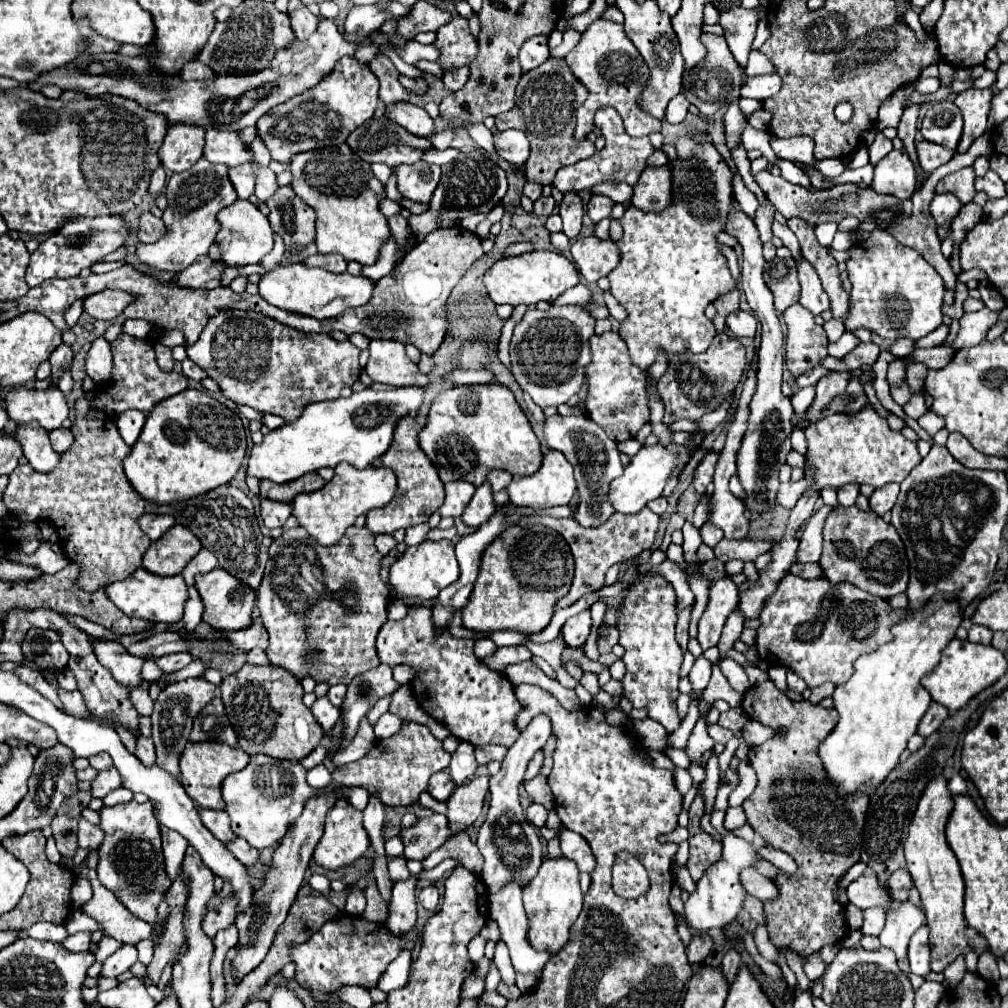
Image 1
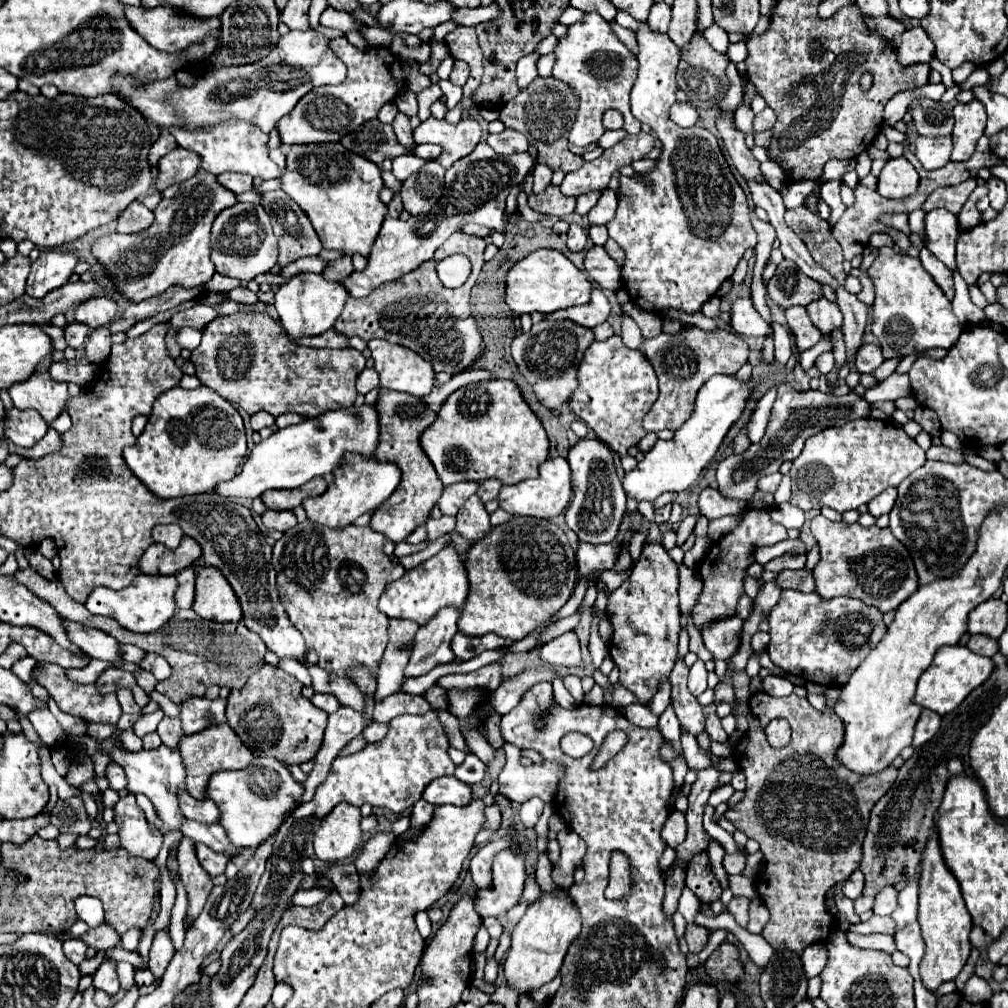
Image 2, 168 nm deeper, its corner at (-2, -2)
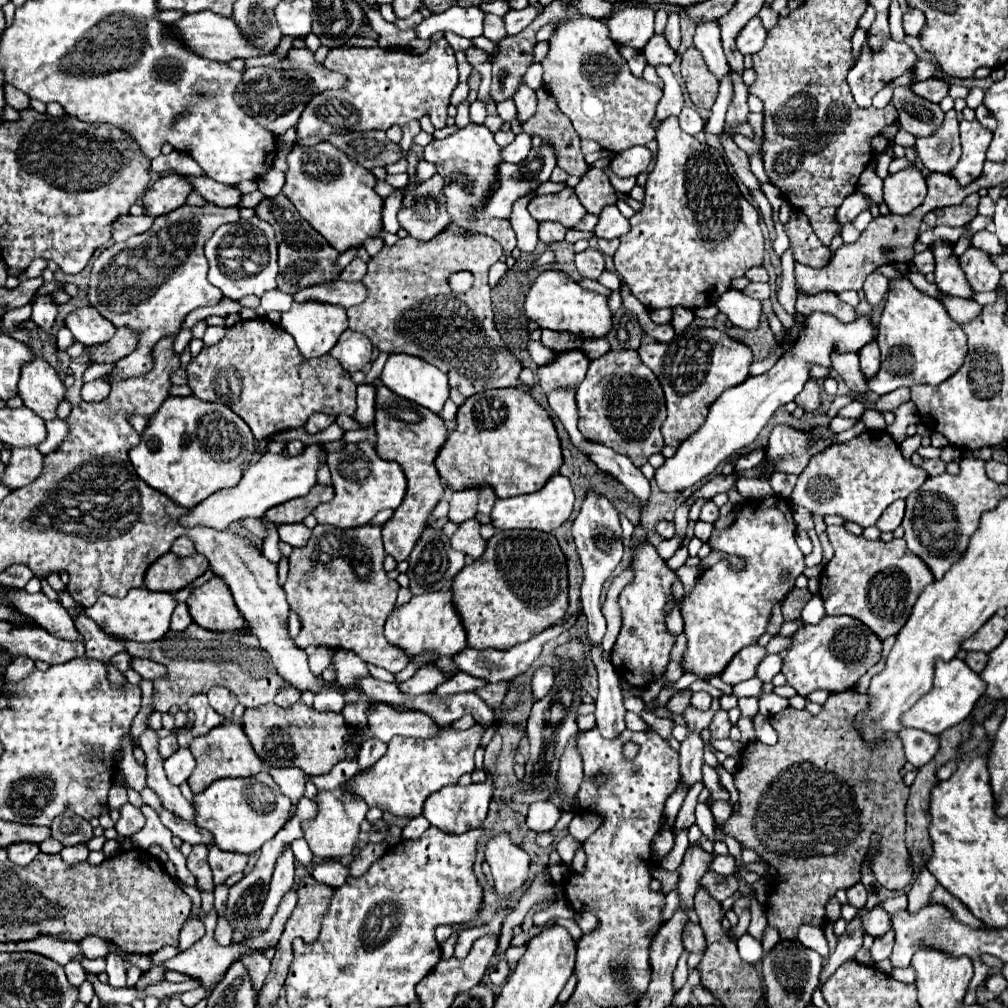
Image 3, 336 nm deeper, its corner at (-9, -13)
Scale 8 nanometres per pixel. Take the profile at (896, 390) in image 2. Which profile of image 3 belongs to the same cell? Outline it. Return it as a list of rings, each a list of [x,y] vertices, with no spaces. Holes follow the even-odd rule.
[[[836,416],[830,421],[829,426],[834,434],[838,434],[853,427],[857,421],[854,420],[853,422],[853,419]]]

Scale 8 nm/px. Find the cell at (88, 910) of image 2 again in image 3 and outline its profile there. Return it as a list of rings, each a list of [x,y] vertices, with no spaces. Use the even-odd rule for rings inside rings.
[[[108,954],[106,956],[106,974],[108,974],[108,984],[114,988],[126,988],[126,966],[124,960],[118,954]]]

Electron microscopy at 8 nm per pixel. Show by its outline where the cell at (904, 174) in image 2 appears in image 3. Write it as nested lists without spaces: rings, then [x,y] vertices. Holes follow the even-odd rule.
[[[904,168],[884,180],[884,202],[892,214],[908,214],[926,198],[926,180],[918,168]]]

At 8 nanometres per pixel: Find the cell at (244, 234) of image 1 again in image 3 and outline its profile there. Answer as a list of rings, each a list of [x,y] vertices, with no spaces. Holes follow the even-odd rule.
[[[254,216],[250,220],[238,220],[234,224],[224,224],[204,246],[206,258],[210,262],[208,280],[222,290],[224,296],[232,300],[240,300],[248,294],[262,296],[268,290],[276,288],[278,276],[278,242],[274,236],[274,228]]]

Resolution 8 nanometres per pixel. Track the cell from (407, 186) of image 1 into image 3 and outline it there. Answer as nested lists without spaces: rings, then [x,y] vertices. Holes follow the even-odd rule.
[[[426,180],[406,194],[398,212],[398,222],[416,240],[430,240],[450,222],[446,196],[436,180]]]

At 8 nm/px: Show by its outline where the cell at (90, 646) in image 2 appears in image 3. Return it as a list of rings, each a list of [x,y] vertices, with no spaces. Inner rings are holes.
[[[22,590],[20,596],[16,596],[16,608],[20,608],[20,612],[32,618],[38,626],[52,632],[52,636],[68,642],[84,642],[84,636],[76,630],[62,604],[50,600],[44,592],[28,594]]]

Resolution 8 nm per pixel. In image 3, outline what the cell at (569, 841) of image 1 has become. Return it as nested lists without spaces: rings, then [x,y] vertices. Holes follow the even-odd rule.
[[[566,834],[564,838],[560,838],[558,844],[556,844],[556,850],[558,850],[558,854],[560,854],[560,858],[562,858],[564,864],[570,864],[574,860],[574,854],[580,848],[582,848],[582,844],[574,836],[570,836],[570,834]]]

